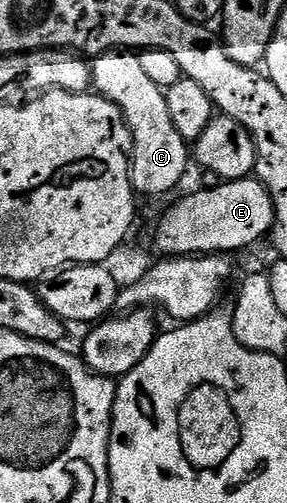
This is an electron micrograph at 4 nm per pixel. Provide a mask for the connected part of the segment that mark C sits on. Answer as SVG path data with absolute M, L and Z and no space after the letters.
M111 52L97 55L92 62L92 86L103 98L110 99L122 109L130 135L134 141L132 161L130 164L130 179L135 191L142 194L166 194L174 190L182 182L186 169L192 166L191 147L176 132L176 124L172 124L172 115L168 112L168 104L163 87L152 84L152 80L144 73L141 57L134 52Z

